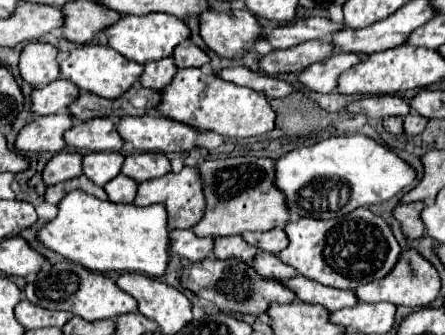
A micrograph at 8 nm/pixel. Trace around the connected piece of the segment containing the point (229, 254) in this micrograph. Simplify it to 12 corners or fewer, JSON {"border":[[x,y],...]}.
{"border":[[216,237],[216,259],[250,263],[258,251],[242,237]]}

